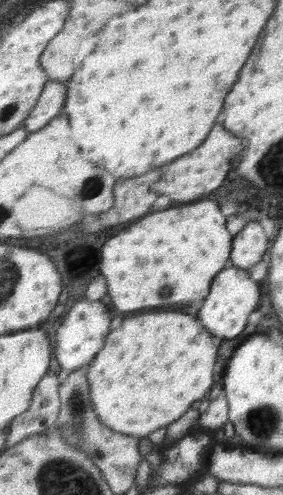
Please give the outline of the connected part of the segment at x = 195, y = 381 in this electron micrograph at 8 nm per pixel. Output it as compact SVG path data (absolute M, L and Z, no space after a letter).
M156 311L124 319L124 323L108 335L104 351L96 355L96 363L90 363L92 367L88 369L88 375L92 375L92 403L96 403L97 416L104 419L112 431L138 438L180 419L192 403L202 399L214 385L212 369L218 349L214 345L214 337L206 329L200 327L192 315L180 311Z

